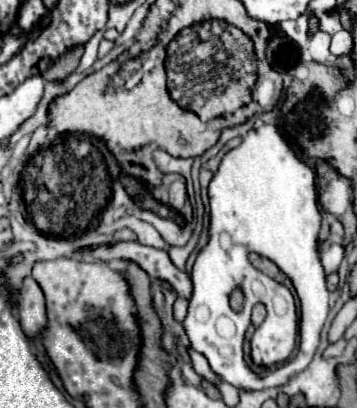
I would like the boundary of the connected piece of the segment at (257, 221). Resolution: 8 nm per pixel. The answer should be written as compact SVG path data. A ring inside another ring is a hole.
M263 124L249 130L241 144L223 156L219 170L209 182L209 208L209 240L199 250L191 270L193 296L189 298L189 314L183 320L185 334L191 348L207 358L211 370L237 390L253 392L283 386L313 360L319 332L329 314L329 292L317 242L321 212L317 206L315 172L297 156L277 126ZM251 252L275 262L291 278L301 302L301 346L297 356L275 370L263 370L263 374L253 372L243 360L245 330L257 304L257 286L249 282L257 276L249 262ZM237 287L243 288L244 294L241 312L229 306L229 294Z

